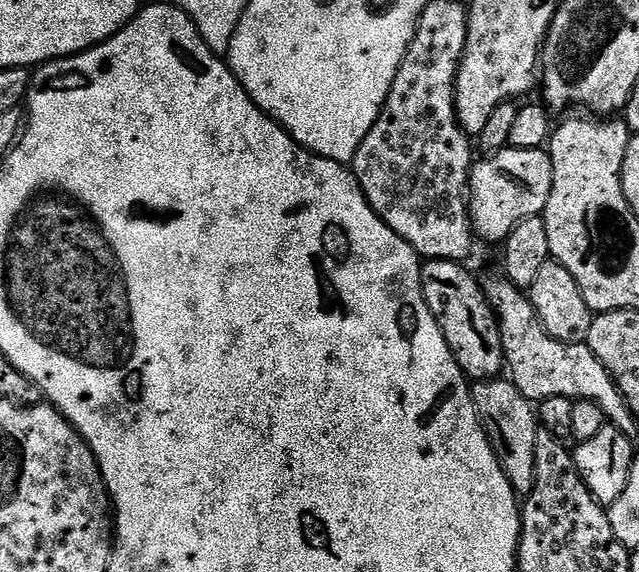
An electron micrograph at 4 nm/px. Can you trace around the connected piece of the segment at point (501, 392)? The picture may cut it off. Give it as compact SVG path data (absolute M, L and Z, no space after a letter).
M508 378L482 379L472 384L473 400L477 416L481 418L481 427L487 433L491 445L495 449L495 457L507 473L507 481L517 490L518 496L533 494L535 480L535 437L539 430L539 415L534 404L515 389Z

